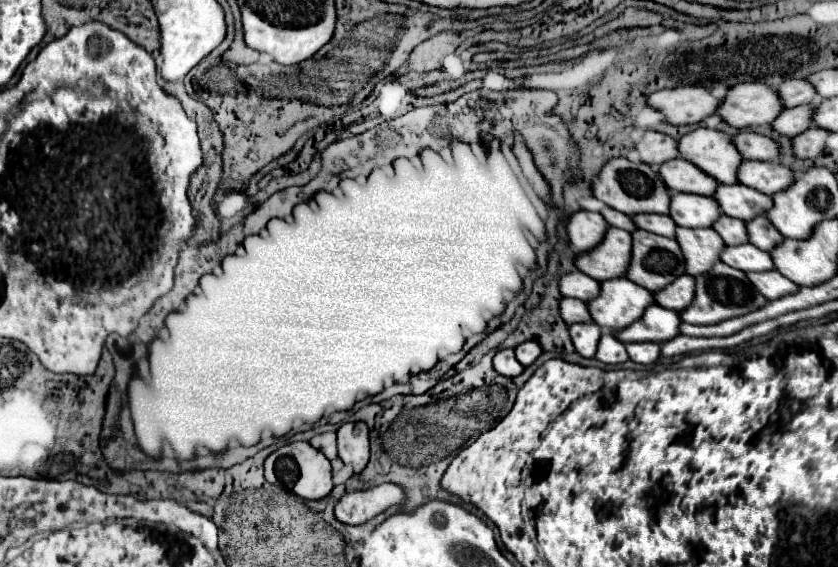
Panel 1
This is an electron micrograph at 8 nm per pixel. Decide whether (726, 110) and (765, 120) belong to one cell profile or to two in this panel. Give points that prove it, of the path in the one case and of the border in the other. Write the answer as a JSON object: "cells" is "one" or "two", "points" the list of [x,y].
{"cells":"one","points":[[746,117]]}

